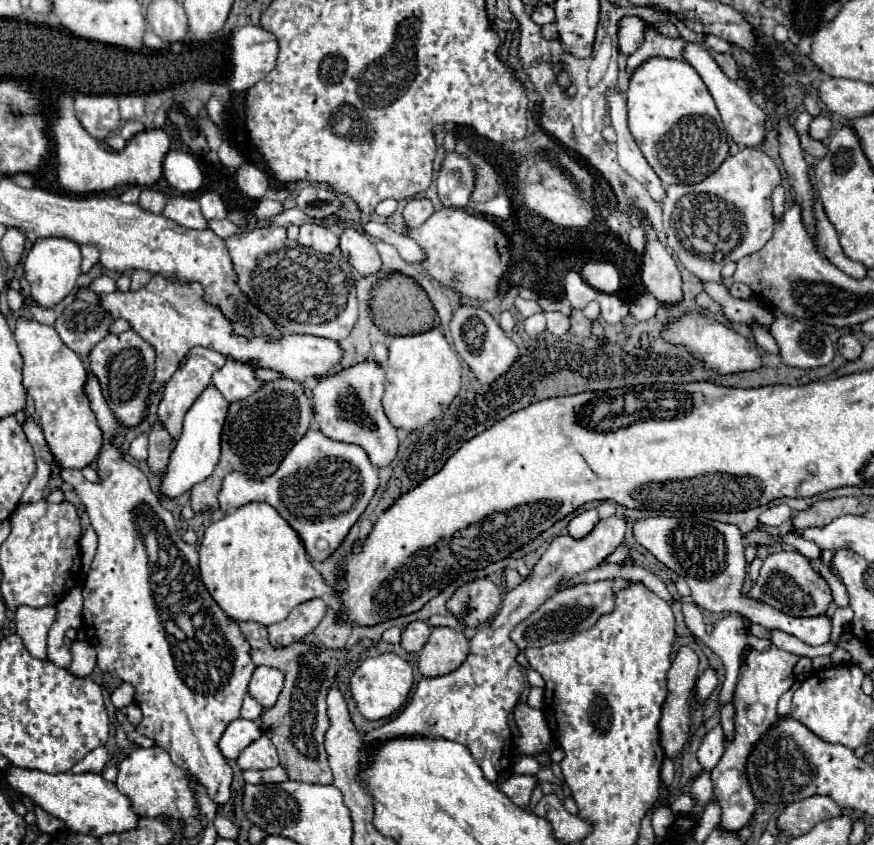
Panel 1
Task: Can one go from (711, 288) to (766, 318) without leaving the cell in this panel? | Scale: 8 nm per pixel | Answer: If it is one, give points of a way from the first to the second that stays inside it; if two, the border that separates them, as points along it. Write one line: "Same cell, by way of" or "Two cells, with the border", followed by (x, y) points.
Same cell, by way of (743, 306)

